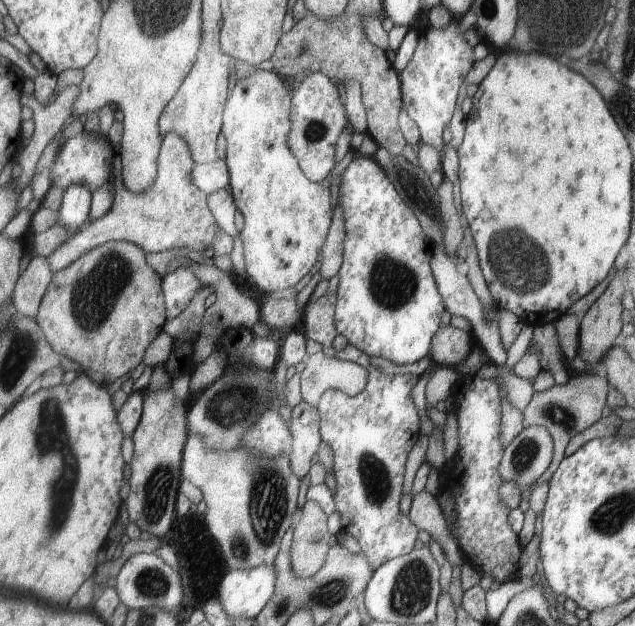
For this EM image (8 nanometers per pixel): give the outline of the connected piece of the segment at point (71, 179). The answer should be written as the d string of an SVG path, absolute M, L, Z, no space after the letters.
M82 132L69 139L60 150L52 170L53 187L62 186L66 191L72 184L82 182L95 192L102 185L113 184L112 171L110 171L112 161L114 155L107 137L100 133Z

